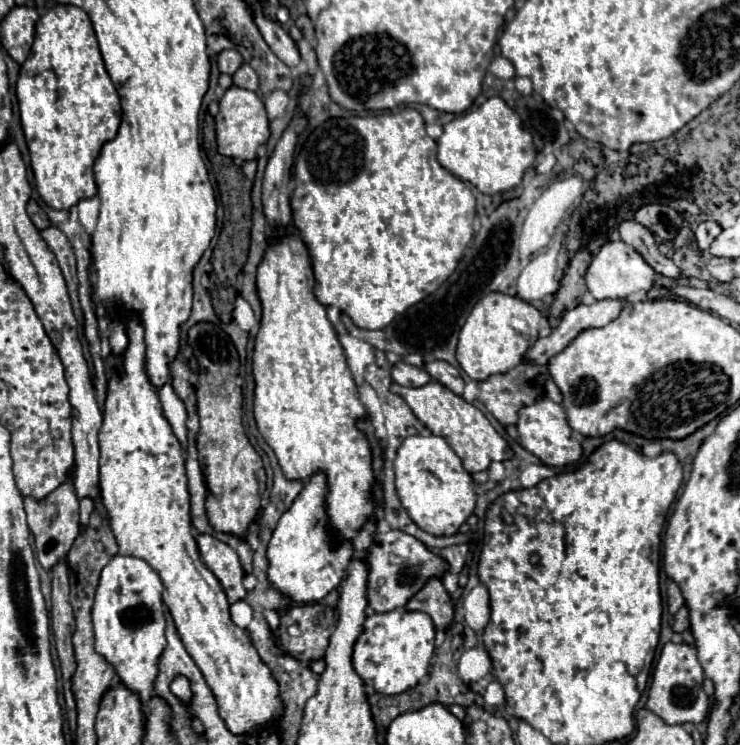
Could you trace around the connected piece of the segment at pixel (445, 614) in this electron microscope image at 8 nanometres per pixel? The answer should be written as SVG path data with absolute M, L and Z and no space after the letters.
M430 578L426 582L426 586L408 600L406 610L420 610L420 612L430 614L436 630L444 630L452 622L454 604L452 604L446 588L442 586L442 580Z

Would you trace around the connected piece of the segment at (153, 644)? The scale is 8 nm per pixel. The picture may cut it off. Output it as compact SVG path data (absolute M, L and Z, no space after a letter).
M116 554L102 570L92 608L96 652L114 666L120 682L138 694L142 704L154 696L158 660L166 648L166 620L162 604L162 580L140 558Z

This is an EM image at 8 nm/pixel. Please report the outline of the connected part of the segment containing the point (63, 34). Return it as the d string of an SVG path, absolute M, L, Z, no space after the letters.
M56 4L38 20L30 56L20 68L16 96L18 96L20 120L22 120L26 144L32 158L30 164L34 170L36 190L40 198L50 208L62 210L78 204L84 198L96 196L92 166L100 156L102 146L118 134L122 122L122 108L120 108L120 96L104 68L92 22L82 8L70 4Z

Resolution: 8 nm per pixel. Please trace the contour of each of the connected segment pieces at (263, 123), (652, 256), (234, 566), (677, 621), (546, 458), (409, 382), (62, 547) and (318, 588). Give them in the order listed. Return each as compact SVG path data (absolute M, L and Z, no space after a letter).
M230 86L220 100L220 112L216 116L216 138L218 138L218 152L230 158L240 160L254 160L256 150L268 142L270 138L270 120L264 108L264 102L250 90Z
M624 220L618 228L620 228L622 242L630 244L658 274L674 278L674 280L682 276L682 270L670 258L666 258L658 252L654 234L648 228L644 228L642 224L638 224L634 220Z
M200 534L196 538L196 542L198 542L202 562L220 580L230 604L244 600L246 598L246 588L242 584L244 582L244 568L238 560L238 554L228 544L216 540L210 534Z
M682 606L678 612L676 612L676 616L674 616L674 632L684 632L686 628L690 626L690 612L688 612L688 608L686 606Z
M540 398L532 406L524 406L518 412L518 416L520 418L518 418L516 428L520 434L522 446L528 452L532 452L536 458L540 458L546 466L564 468L564 466L570 466L582 458L582 440L570 428L570 424L566 420L566 412L560 404L556 404L548 398Z
M398 360L392 366L392 380L400 386L424 386L430 382L430 376L424 368L416 368L404 360Z
M72 480L62 484L58 490L54 490L46 500L38 502L34 498L24 498L24 508L28 516L28 526L36 540L36 554L38 562L46 572L50 572L58 562L68 558L68 552L74 544L74 540L80 534L80 522L78 522L78 498L72 486Z
M314 474L302 494L294 500L292 508L282 514L278 526L268 544L268 576L270 584L282 592L284 598L294 600L296 604L310 604L326 598L332 590L338 588L344 578L344 570L352 556L352 548L348 542L342 542L334 548L332 532L328 530L328 518L324 508L326 496L326 478L324 474Z

